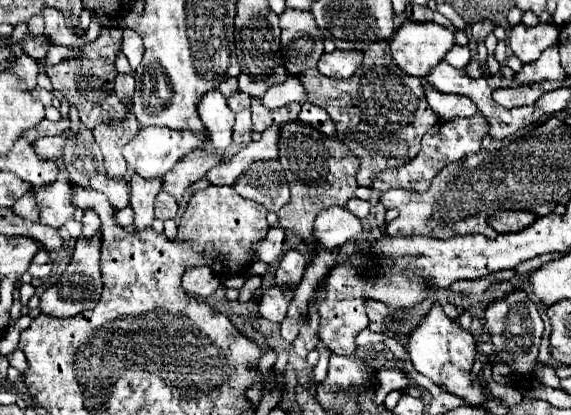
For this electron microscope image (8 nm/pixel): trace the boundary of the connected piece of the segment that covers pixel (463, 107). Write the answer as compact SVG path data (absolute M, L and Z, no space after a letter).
M424 84L424 90L426 90L428 104L432 106L432 110L440 118L454 118L454 116L470 118L470 116L474 116L478 112L476 104L466 96L440 94L440 92L436 92L436 88L430 88L430 84Z

